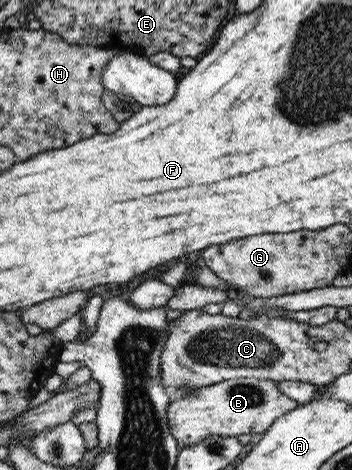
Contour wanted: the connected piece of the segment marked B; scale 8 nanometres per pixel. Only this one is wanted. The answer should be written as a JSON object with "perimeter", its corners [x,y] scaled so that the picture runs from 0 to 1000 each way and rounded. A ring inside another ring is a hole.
{"perimeter":[[[642,809],[560,826],[520,845],[489,845],[477,857],[480,911],[489,913],[503,945],[520,955],[582,936],[588,928],[651,932],[707,919],[753,923],[787,889],[847,864],[847,857],[824,851],[821,843],[793,834],[781,809]]]}

